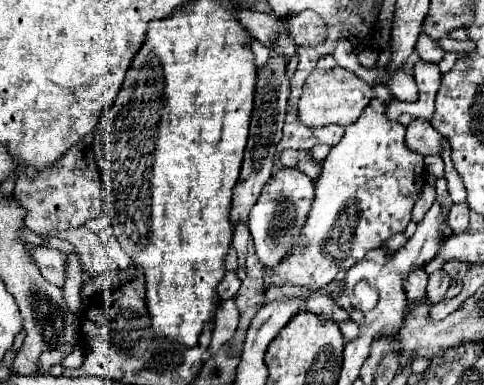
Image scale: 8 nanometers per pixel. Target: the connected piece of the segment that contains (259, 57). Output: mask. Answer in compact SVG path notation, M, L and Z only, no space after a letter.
M252 38L252 40L248 40L248 44L246 44L246 46L254 52L254 60L256 60L256 64L258 64L258 66L264 66L264 64L268 62L268 48L266 48L260 40Z

